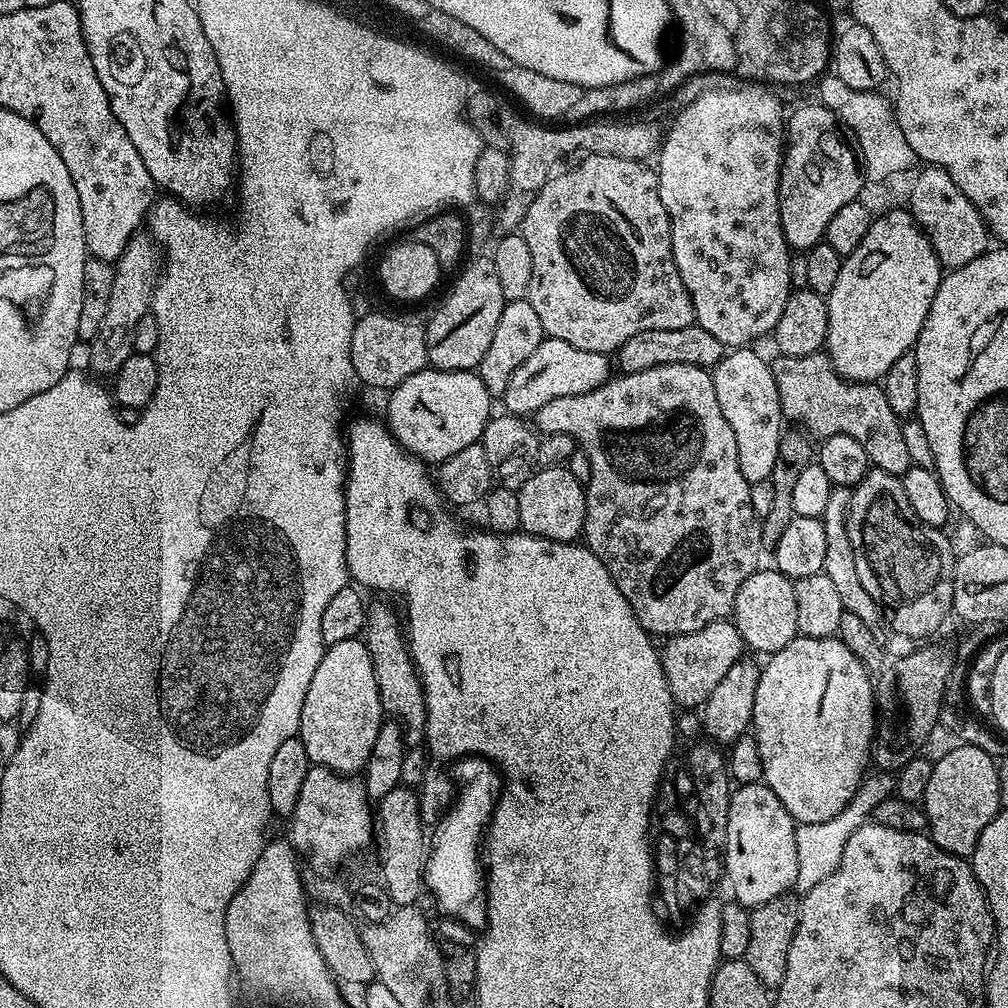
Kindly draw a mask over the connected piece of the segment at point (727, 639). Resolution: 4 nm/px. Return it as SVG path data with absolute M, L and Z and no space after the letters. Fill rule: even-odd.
M731 619L712 622L702 630L671 637L665 644L668 645L662 648L660 661L672 699L681 709L699 709L710 698L710 694L714 694L714 686L722 682L726 670L730 670L730 666L734 666L734 662L738 662L746 652L744 639Z

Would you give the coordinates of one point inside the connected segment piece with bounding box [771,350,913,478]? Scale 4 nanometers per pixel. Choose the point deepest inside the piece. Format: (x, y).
(811, 393)

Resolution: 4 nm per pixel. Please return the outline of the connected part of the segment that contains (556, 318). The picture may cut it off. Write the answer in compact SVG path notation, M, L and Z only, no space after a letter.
M583 157L560 176L546 182L546 186L542 186L542 190L532 197L530 206L524 215L522 235L526 246L530 246L530 258L534 258L534 278L530 278L528 300L534 306L538 319L542 322L545 337L570 342L570 346L578 346L578 350L612 354L624 345L626 338L630 338L642 330L678 330L682 326L693 324L692 303L688 297L686 286L682 286L682 278L678 274L678 266L674 262L674 250L670 238L670 218L666 214L666 206L662 206L662 194L658 194L658 178L655 167L626 158Z

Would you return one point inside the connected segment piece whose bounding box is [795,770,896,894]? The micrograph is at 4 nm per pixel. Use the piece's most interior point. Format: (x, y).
(820, 845)

